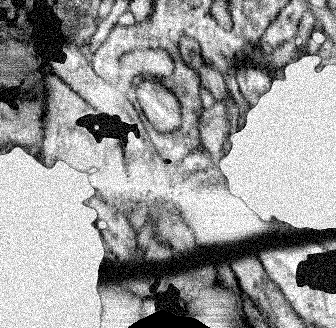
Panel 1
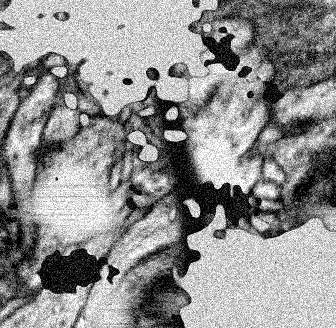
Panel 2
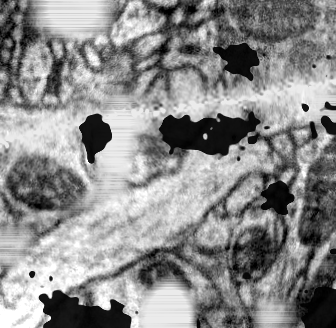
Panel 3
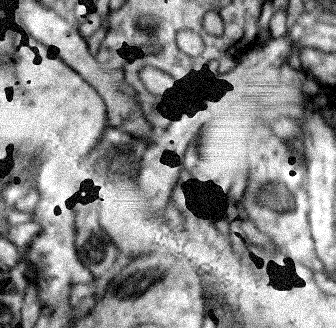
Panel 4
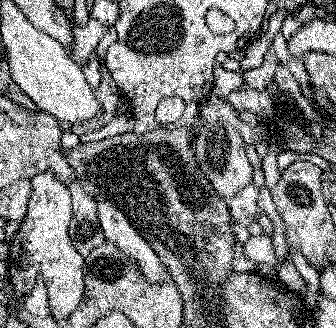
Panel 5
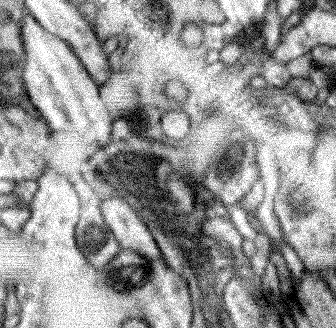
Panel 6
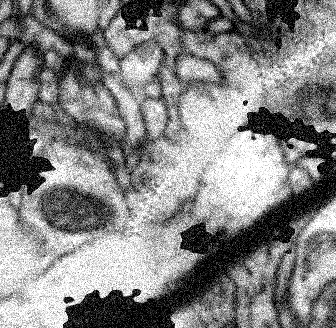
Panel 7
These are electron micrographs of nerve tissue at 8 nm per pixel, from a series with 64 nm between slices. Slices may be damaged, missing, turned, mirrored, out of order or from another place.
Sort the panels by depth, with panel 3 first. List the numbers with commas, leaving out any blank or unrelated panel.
3, 7, 1, 2, 4, 6, 5

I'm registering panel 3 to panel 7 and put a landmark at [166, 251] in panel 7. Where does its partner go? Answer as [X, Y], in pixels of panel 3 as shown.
[153, 219]

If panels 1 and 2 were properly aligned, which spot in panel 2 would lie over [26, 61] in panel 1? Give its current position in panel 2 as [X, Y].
[273, 50]

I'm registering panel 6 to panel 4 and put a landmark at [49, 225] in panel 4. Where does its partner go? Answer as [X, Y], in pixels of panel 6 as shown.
[50, 211]

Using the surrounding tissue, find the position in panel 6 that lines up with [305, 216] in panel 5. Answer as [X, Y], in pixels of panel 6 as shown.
[306, 228]

